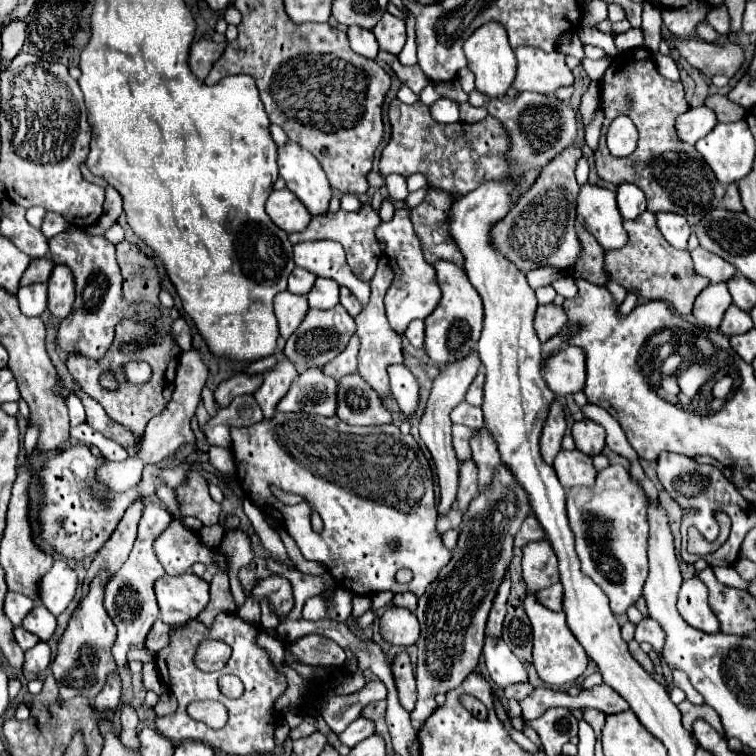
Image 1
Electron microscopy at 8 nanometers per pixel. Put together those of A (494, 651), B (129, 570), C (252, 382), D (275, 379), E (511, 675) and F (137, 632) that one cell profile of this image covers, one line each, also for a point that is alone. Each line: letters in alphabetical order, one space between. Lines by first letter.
A E
B F
C
D

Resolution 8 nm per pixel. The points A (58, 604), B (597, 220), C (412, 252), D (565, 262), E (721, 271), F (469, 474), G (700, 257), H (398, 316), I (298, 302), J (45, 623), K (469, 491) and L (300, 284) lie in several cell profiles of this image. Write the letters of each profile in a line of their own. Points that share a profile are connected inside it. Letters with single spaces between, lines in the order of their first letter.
A
B
C H
D
E G
F K
I
J
L

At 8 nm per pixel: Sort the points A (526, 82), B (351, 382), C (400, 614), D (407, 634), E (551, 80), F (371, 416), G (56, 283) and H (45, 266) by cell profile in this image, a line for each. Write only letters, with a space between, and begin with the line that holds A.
A E
B F
C D
G
H

